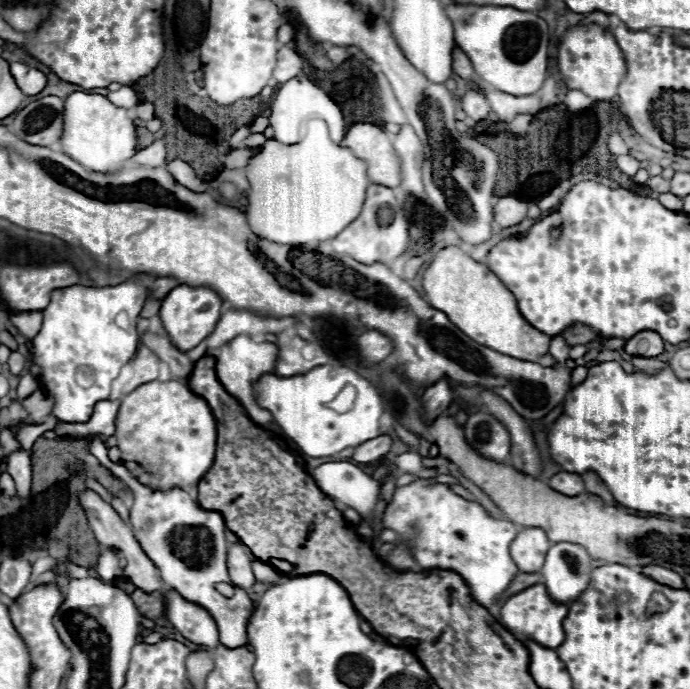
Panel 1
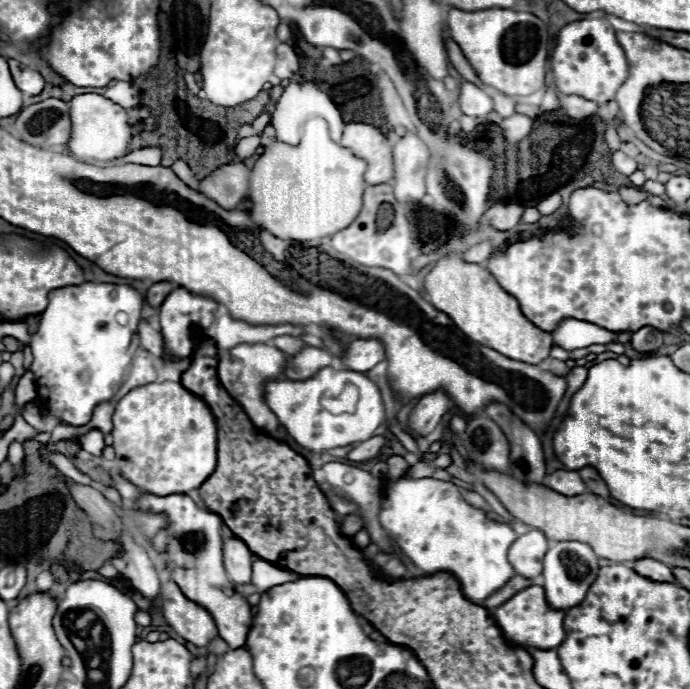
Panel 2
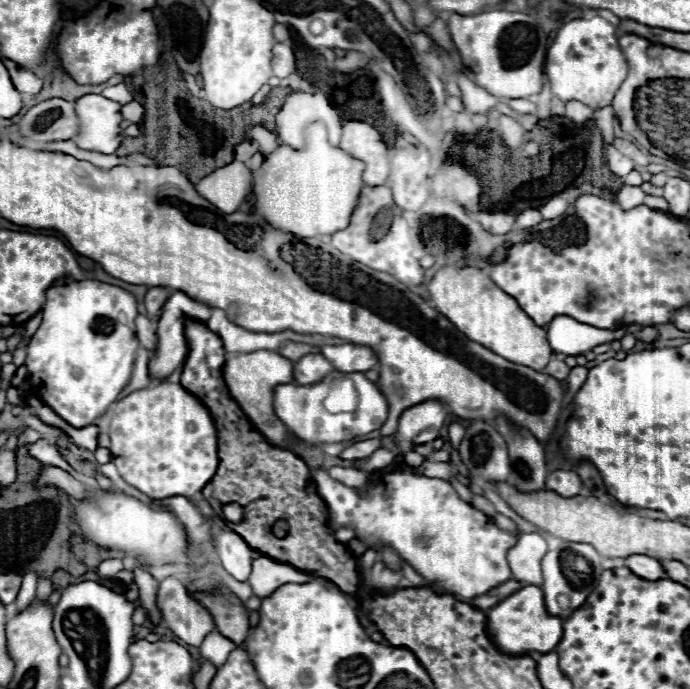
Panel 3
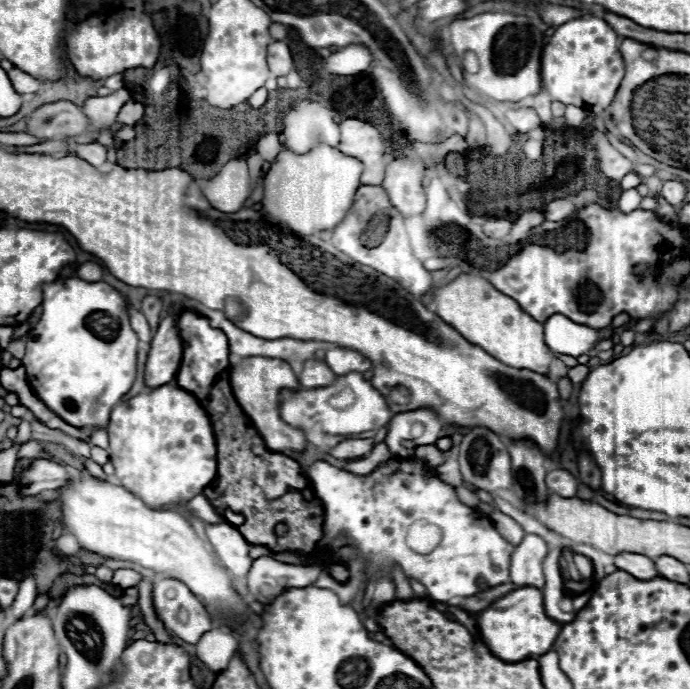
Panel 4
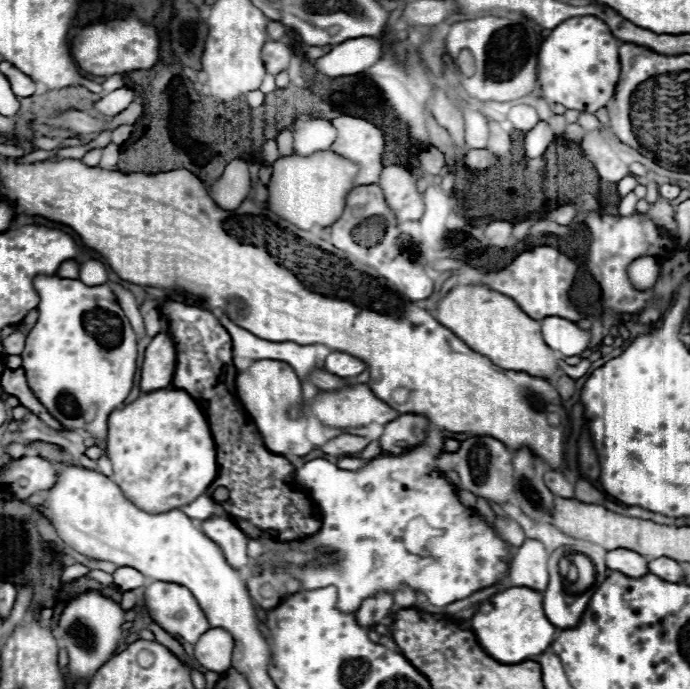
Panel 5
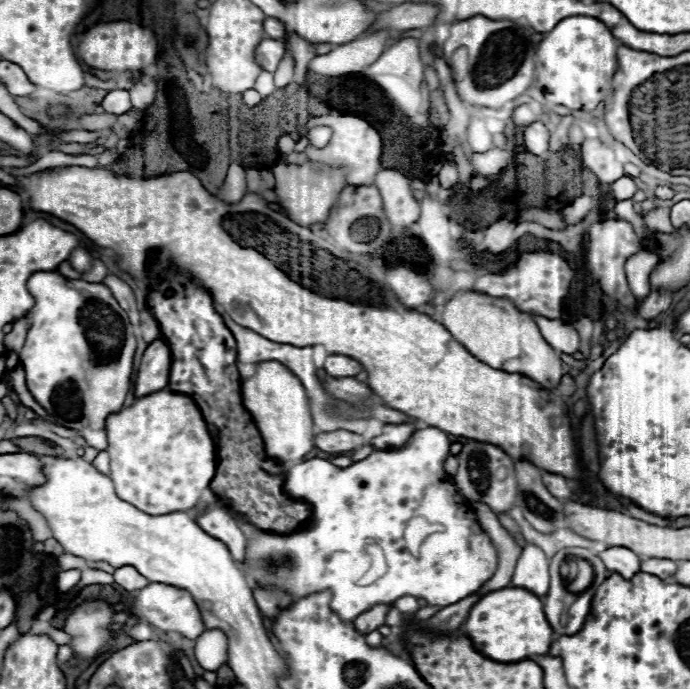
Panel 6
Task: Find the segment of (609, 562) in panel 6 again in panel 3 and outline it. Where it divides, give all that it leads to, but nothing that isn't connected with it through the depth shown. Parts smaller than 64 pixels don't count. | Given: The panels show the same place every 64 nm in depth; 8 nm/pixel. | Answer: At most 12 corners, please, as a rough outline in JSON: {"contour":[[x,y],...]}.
{"contour":[[638,554],[622,560],[636,576],[664,580],[668,572],[650,556]]}

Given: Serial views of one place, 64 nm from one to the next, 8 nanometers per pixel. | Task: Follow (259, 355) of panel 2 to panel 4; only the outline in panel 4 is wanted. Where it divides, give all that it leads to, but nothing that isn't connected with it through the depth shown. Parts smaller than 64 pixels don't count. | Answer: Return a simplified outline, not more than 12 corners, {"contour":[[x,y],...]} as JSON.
{"contour":[[286,360],[230,366],[238,404],[270,450],[304,450],[304,432],[278,414],[282,388],[298,390]]}

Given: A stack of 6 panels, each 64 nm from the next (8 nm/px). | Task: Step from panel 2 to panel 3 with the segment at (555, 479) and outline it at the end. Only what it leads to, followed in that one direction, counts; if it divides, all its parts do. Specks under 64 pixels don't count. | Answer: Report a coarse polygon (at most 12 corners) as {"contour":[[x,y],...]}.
{"contour":[[556,470],[546,478],[546,490],[578,496],[582,482],[576,472]]}

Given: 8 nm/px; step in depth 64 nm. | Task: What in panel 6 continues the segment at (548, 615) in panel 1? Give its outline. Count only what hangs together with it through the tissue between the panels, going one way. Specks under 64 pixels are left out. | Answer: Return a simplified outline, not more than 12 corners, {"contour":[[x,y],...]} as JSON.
{"contour":[[502,588],[460,626],[484,656],[520,662],[550,650],[542,600]]}

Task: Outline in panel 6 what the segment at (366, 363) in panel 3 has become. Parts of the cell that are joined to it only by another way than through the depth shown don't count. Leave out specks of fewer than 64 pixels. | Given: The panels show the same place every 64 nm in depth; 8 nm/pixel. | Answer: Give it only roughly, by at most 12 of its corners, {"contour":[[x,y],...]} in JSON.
{"contour":[[330,354],[324,362],[328,376],[346,378],[362,372],[350,356]]}

